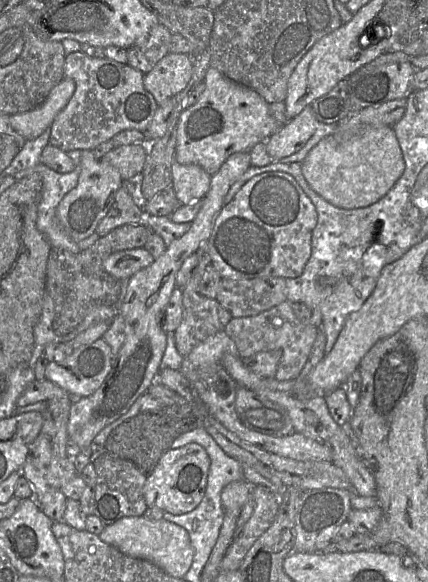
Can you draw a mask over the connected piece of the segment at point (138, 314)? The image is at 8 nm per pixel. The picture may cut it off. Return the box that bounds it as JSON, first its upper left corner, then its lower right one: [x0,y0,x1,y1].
[67,151,251,450]

